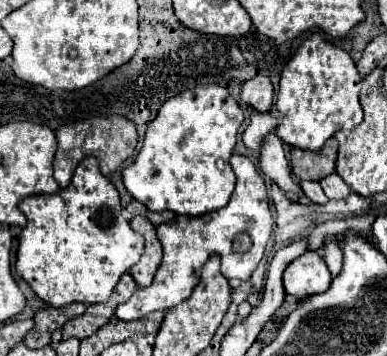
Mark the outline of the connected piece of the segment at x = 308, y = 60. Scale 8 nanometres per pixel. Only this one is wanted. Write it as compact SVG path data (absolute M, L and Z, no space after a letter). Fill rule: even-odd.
M318 32L310 34L296 54L286 62L280 76L276 108L280 112L278 136L296 148L316 152L338 130L352 130L362 122L358 102L360 74L346 50L330 44Z

